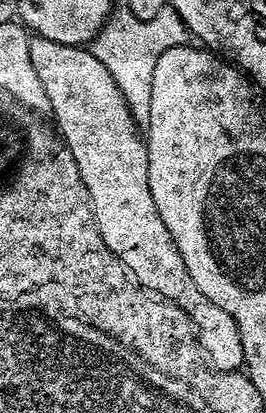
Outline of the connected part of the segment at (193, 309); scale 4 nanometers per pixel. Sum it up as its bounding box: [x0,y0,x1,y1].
[29,37,244,371]

